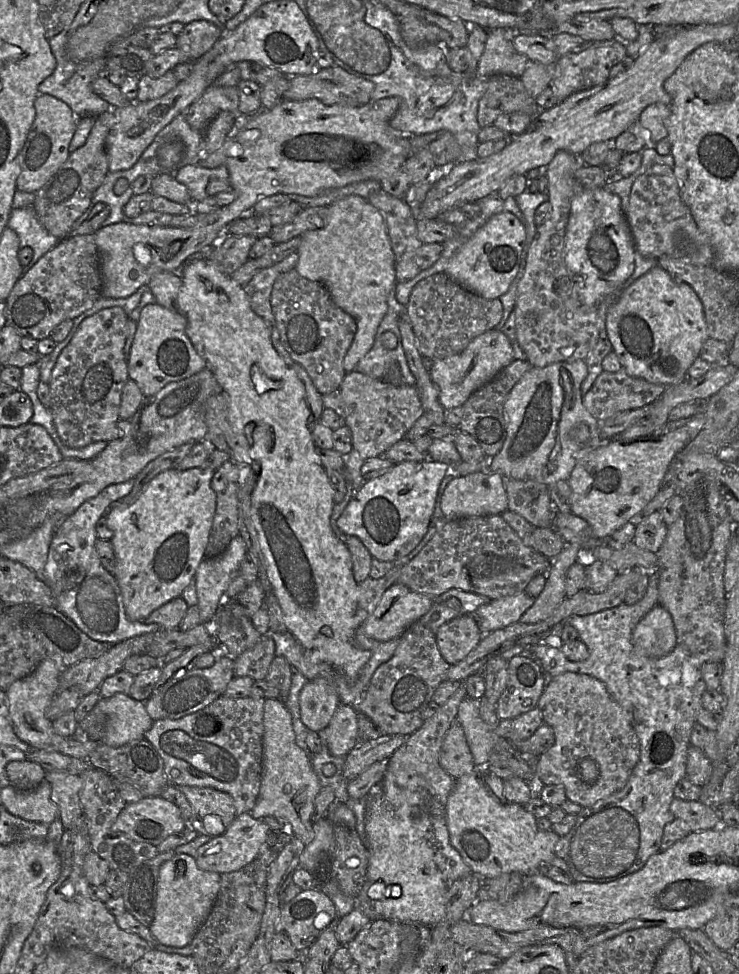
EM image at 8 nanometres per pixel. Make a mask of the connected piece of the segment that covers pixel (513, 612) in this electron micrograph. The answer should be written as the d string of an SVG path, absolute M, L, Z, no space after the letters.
M524 591L491 600L474 612L482 636L519 622L523 613L532 606L535 598Z

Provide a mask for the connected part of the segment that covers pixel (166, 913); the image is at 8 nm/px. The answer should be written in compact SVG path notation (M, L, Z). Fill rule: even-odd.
M177 854L160 867L156 910L150 925L152 935L165 946L183 947L189 945L207 919L220 890L221 874L204 871L196 863L196 858L187 854Z

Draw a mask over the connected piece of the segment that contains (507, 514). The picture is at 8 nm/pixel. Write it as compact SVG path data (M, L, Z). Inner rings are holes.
M508 509L501 516L524 544L549 559L556 558L567 544L554 528L535 527L522 516Z

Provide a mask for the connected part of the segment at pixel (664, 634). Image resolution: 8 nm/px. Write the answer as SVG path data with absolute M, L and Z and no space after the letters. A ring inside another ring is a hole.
M661 604L650 610L632 632L635 651L645 657L661 658L678 644L672 617Z

